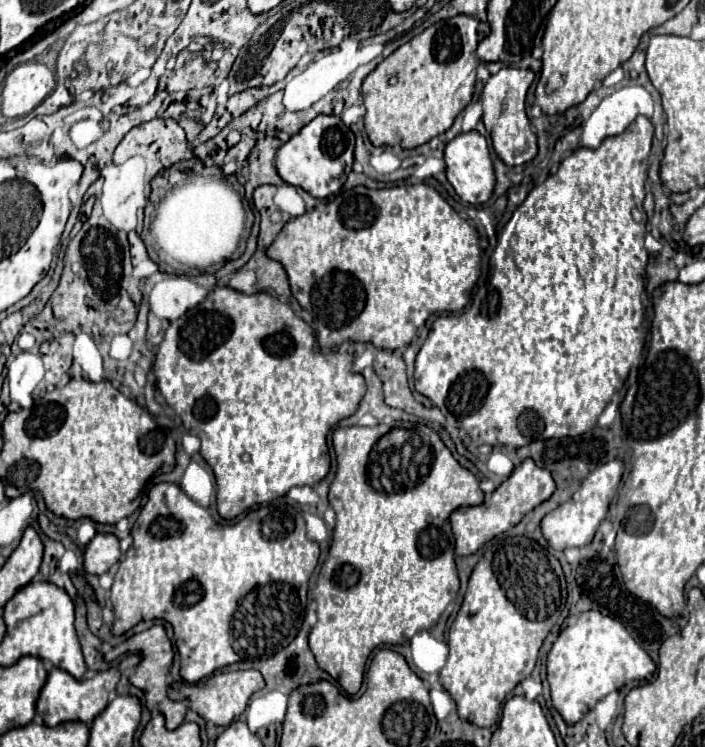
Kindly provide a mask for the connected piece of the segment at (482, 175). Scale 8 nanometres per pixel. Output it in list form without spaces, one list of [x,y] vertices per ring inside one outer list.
[[[476,130],[472,132],[462,132],[454,140],[446,144],[444,150],[444,160],[446,160],[446,176],[448,182],[454,186],[456,194],[470,204],[482,204],[492,196],[494,190],[494,168],[490,160],[490,150],[484,136],[480,136]]]

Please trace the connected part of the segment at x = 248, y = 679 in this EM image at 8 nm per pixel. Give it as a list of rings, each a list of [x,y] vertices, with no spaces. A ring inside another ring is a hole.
[[[258,670],[216,672],[210,678],[200,680],[198,684],[186,684],[186,682],[174,684],[172,686],[172,698],[176,698],[176,700],[188,698],[190,700],[190,708],[194,712],[198,712],[204,720],[220,724],[220,726],[228,726],[232,720],[236,720],[244,712],[250,696],[254,692],[262,690],[262,688],[264,688],[264,678],[262,678],[262,674]]]

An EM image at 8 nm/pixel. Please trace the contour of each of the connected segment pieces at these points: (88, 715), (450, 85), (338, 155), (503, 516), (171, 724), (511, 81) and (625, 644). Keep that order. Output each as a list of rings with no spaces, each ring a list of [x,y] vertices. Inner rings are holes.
[[[111,667],[106,672],[98,672],[94,678],[86,678],[86,680],[76,680],[68,672],[56,668],[48,674],[48,680],[40,692],[36,710],[42,716],[44,724],[50,728],[58,726],[66,720],[80,720],[80,722],[90,724],[94,720],[94,716],[98,716],[98,712],[102,712],[106,708],[110,693],[115,690],[118,680],[120,680],[120,670],[117,667]]]
[[[460,14],[448,18],[446,22],[438,22],[426,28],[422,34],[414,36],[410,42],[402,44],[396,52],[384,58],[374,72],[370,72],[362,84],[362,96],[366,106],[364,128],[374,146],[402,146],[402,148],[416,148],[432,140],[434,136],[446,132],[454,118],[470,104],[474,82],[476,82],[476,68],[480,61],[476,56],[479,42],[490,33],[487,22],[479,21],[472,16]],[[390,78],[398,82],[390,86]]]
[[[318,116],[294,134],[276,154],[276,170],[286,184],[306,190],[314,198],[326,198],[340,190],[332,186],[344,172],[352,170],[354,160],[354,134],[340,120],[340,116]]]
[[[526,458],[520,466],[514,468],[514,472],[490,494],[486,500],[478,506],[462,506],[450,514],[450,524],[456,540],[456,554],[468,556],[474,554],[484,542],[492,540],[496,534],[506,532],[510,526],[516,526],[524,514],[528,514],[532,508],[536,508],[540,502],[548,500],[554,492],[556,484],[552,480],[552,474],[540,466],[534,464],[532,458]]]
[[[152,626],[148,628],[146,632],[140,632],[140,634],[134,634],[132,638],[122,642],[120,645],[112,648],[110,651],[103,655],[106,662],[112,662],[120,656],[130,652],[130,654],[138,654],[142,658],[142,662],[138,664],[136,672],[130,676],[130,682],[140,688],[146,696],[146,706],[152,710],[152,708],[158,708],[164,716],[166,716],[166,728],[168,730],[174,730],[182,720],[184,720],[184,714],[188,710],[188,702],[174,702],[168,698],[166,694],[166,676],[168,676],[168,670],[174,660],[174,650],[168,636],[166,636],[166,630],[164,626]]]
[[[502,68],[498,74],[490,76],[490,80],[484,84],[484,90],[480,94],[480,104],[484,108],[482,122],[492,136],[492,146],[494,146],[498,158],[508,166],[526,164],[538,154],[536,134],[532,132],[530,120],[526,116],[526,106],[524,106],[526,92],[532,82],[534,82],[532,70]]]
[[[590,610],[580,614],[576,622],[569,620],[566,623],[548,654],[548,684],[552,704],[566,724],[576,724],[608,692],[620,690],[632,680],[650,680],[654,670],[656,664],[652,658],[616,618]]]

